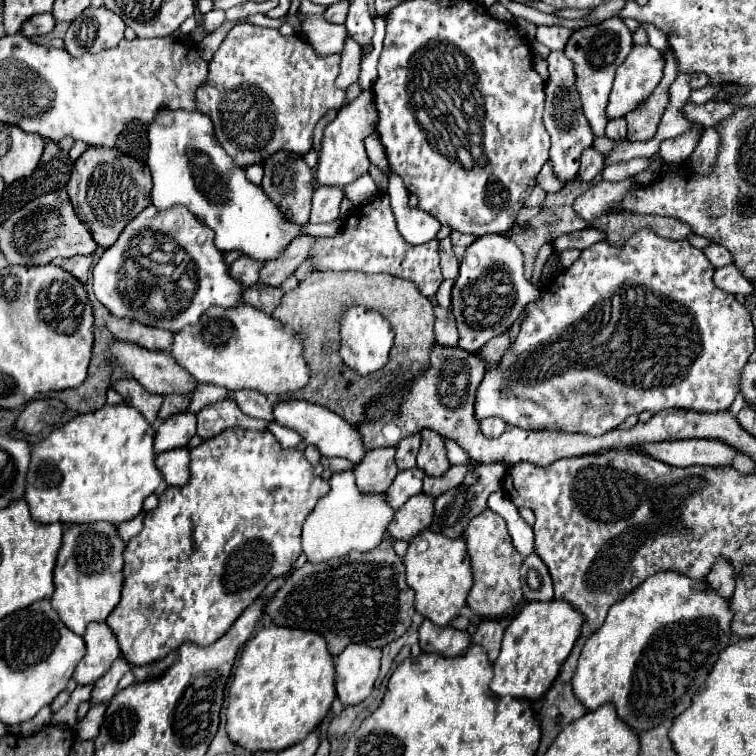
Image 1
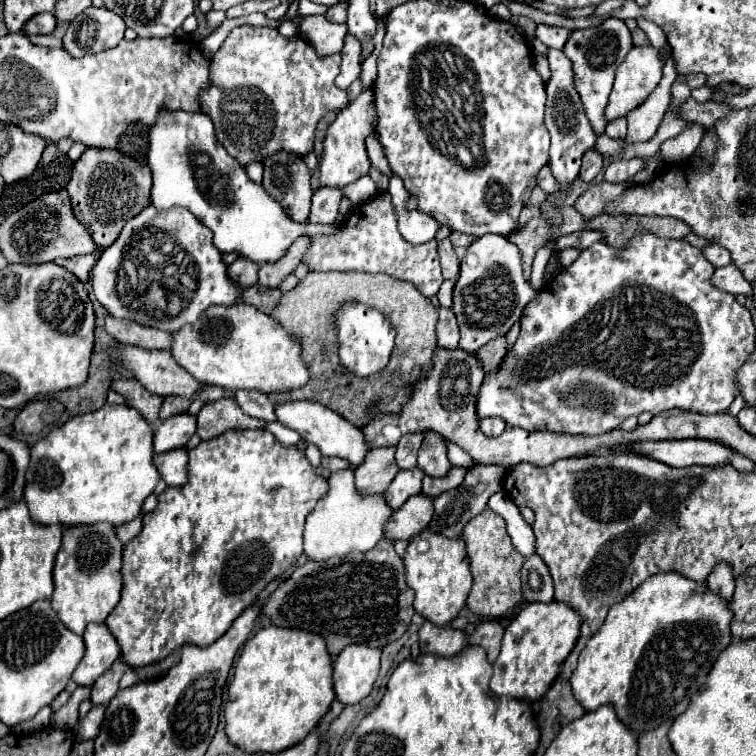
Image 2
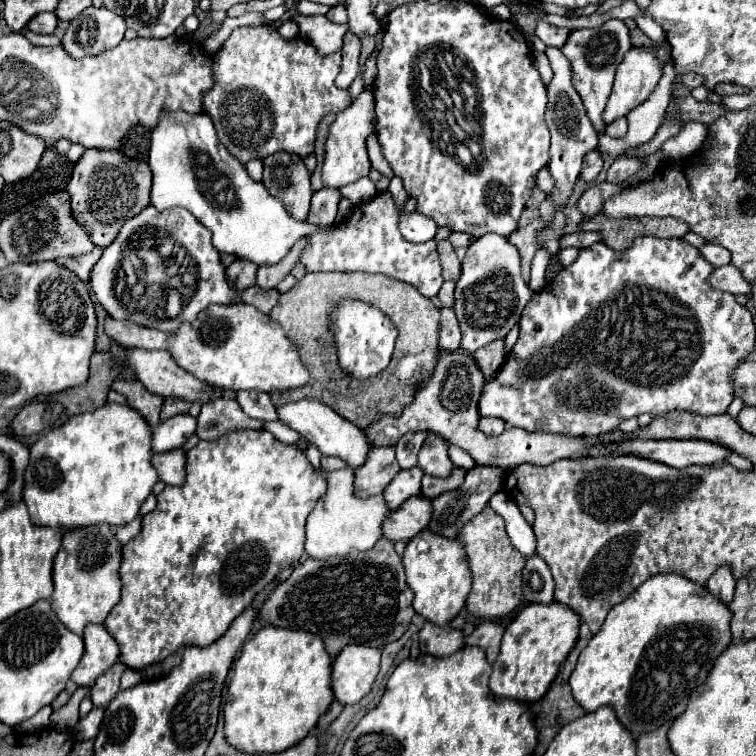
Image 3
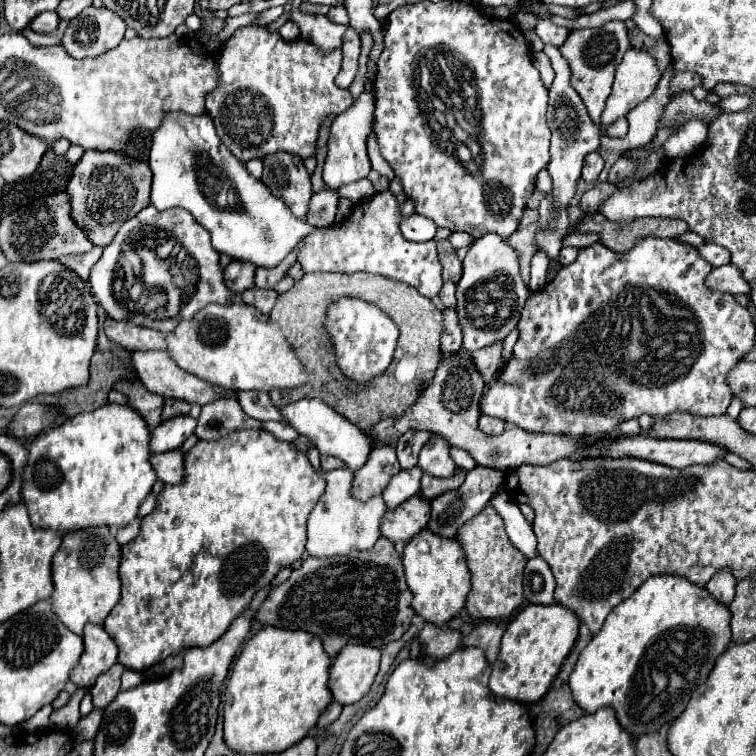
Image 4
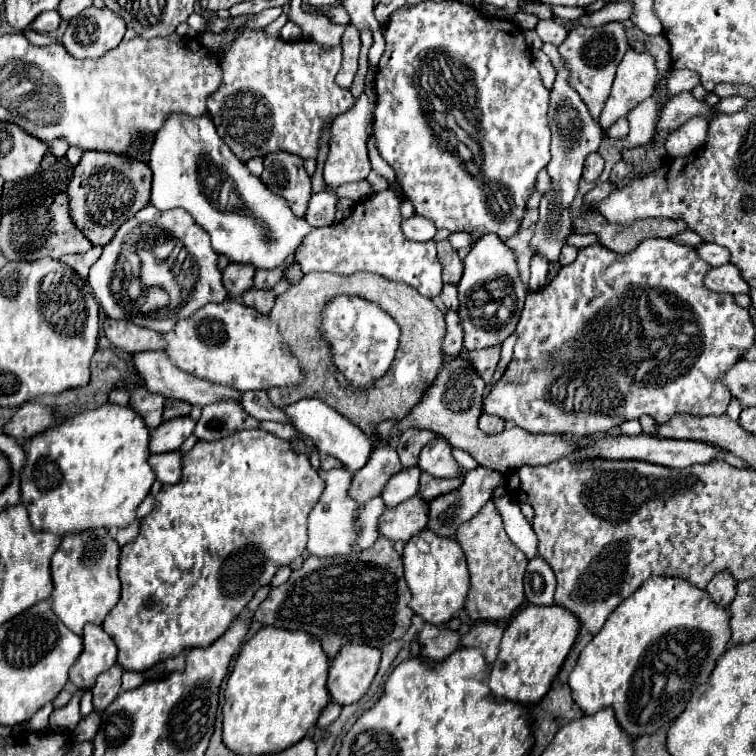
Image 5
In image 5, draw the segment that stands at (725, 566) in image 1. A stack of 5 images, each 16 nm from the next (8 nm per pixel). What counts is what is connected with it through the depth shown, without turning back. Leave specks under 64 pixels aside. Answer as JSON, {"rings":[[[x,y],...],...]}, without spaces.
{"rings":[[[718,572],[714,576],[714,580],[708,582],[706,590],[716,604],[722,604],[722,606],[728,608],[730,602],[734,600],[734,596],[736,596],[734,586],[736,586],[736,580],[730,576],[730,572]]]}

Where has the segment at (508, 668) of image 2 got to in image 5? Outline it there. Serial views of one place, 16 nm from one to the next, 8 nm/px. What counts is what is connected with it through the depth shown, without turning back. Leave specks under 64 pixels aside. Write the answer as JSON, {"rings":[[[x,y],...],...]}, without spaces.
{"rings":[[[528,604],[526,608],[522,608],[508,624],[502,636],[498,658],[492,664],[492,674],[488,680],[492,694],[520,704],[536,704],[548,692],[554,676],[560,672],[560,666],[568,656],[578,630],[580,622],[576,620],[576,616],[572,616],[572,612],[560,608],[558,604]]]}

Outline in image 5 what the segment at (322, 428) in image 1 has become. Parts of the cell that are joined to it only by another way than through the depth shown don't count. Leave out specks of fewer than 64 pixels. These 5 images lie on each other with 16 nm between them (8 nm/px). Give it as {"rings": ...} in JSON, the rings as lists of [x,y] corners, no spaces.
{"rings":[[[304,398],[300,402],[294,402],[286,408],[282,408],[282,412],[288,416],[290,424],[304,436],[308,436],[316,448],[322,452],[322,454],[328,454],[328,456],[334,456],[338,460],[344,462],[344,466],[350,470],[350,472],[356,472],[360,466],[364,466],[368,462],[368,456],[372,452],[372,440],[368,440],[368,436],[356,428],[356,424],[352,424],[348,418],[344,418],[342,414],[338,414],[334,408],[330,408],[328,404],[324,404],[322,400],[316,400],[316,398]]]}

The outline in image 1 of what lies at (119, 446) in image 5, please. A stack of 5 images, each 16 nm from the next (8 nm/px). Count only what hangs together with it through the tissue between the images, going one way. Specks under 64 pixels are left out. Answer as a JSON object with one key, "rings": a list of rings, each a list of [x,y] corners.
{"rings":[[[104,404],[96,412],[74,416],[70,422],[56,428],[48,438],[34,446],[28,468],[26,500],[32,518],[42,524],[90,524],[100,520],[120,524],[142,512],[144,498],[154,494],[162,478],[162,472],[156,468],[152,424],[148,424],[148,420],[144,420],[144,416],[140,416],[140,412],[128,404]]]}

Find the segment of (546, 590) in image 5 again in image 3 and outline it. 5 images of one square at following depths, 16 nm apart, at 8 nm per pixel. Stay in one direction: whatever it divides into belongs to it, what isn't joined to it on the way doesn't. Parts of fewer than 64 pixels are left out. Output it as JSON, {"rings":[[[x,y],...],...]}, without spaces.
{"rings":[[[530,556],[522,570],[522,592],[528,602],[554,602],[554,580],[548,564],[538,556]]]}

